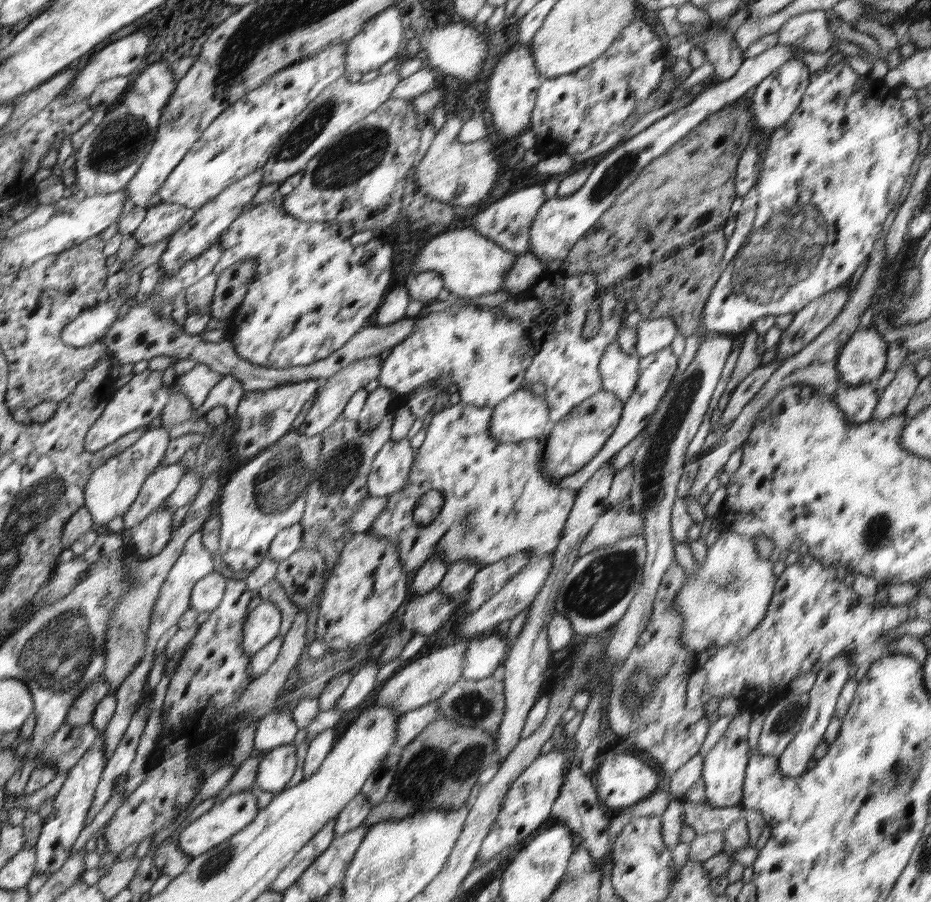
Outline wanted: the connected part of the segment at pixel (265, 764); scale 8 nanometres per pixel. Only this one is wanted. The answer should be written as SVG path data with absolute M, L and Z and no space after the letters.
M296 744L276 746L264 754L259 762L254 787L258 792L282 792L296 770Z

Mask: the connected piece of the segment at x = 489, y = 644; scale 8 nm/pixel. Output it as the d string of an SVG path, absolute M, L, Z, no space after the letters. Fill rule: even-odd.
M487 633L468 641L466 659L463 661L462 678L466 680L488 679L507 652L506 633Z

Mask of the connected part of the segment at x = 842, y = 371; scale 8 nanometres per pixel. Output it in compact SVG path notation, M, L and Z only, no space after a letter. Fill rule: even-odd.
M859 328L846 341L836 362L839 381L848 387L875 383L886 371L888 343L877 328Z

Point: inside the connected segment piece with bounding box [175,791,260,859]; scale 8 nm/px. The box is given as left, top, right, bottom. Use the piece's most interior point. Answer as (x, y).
(222, 822)

